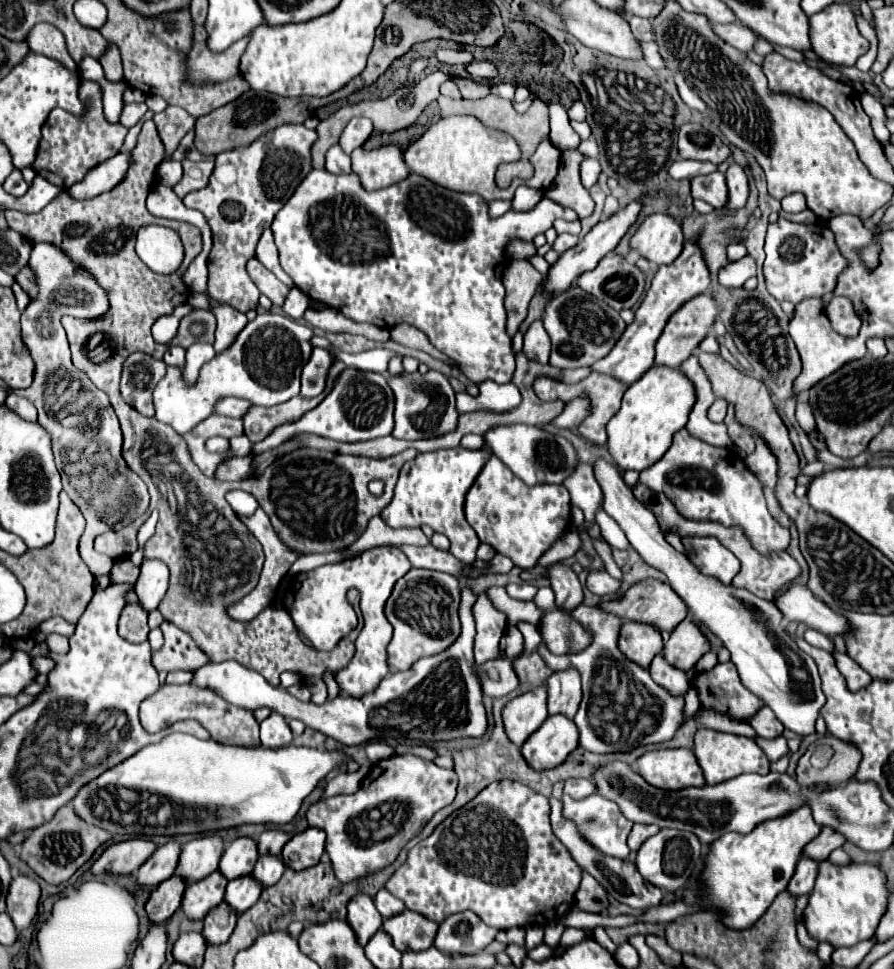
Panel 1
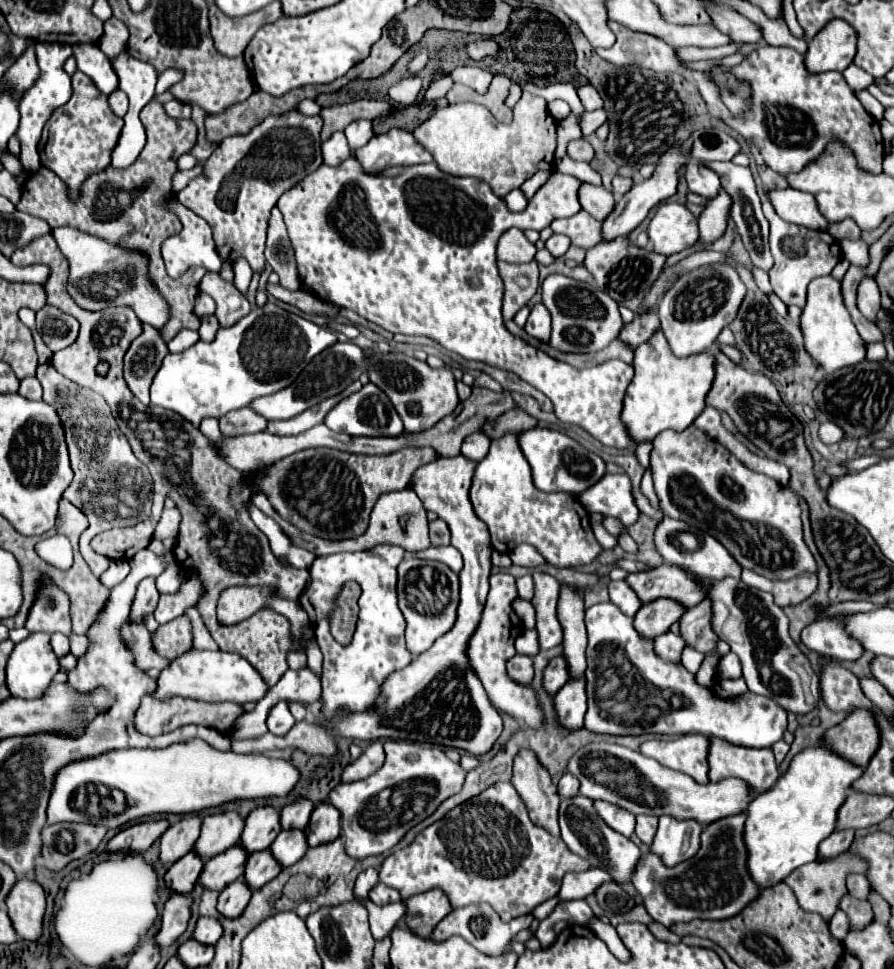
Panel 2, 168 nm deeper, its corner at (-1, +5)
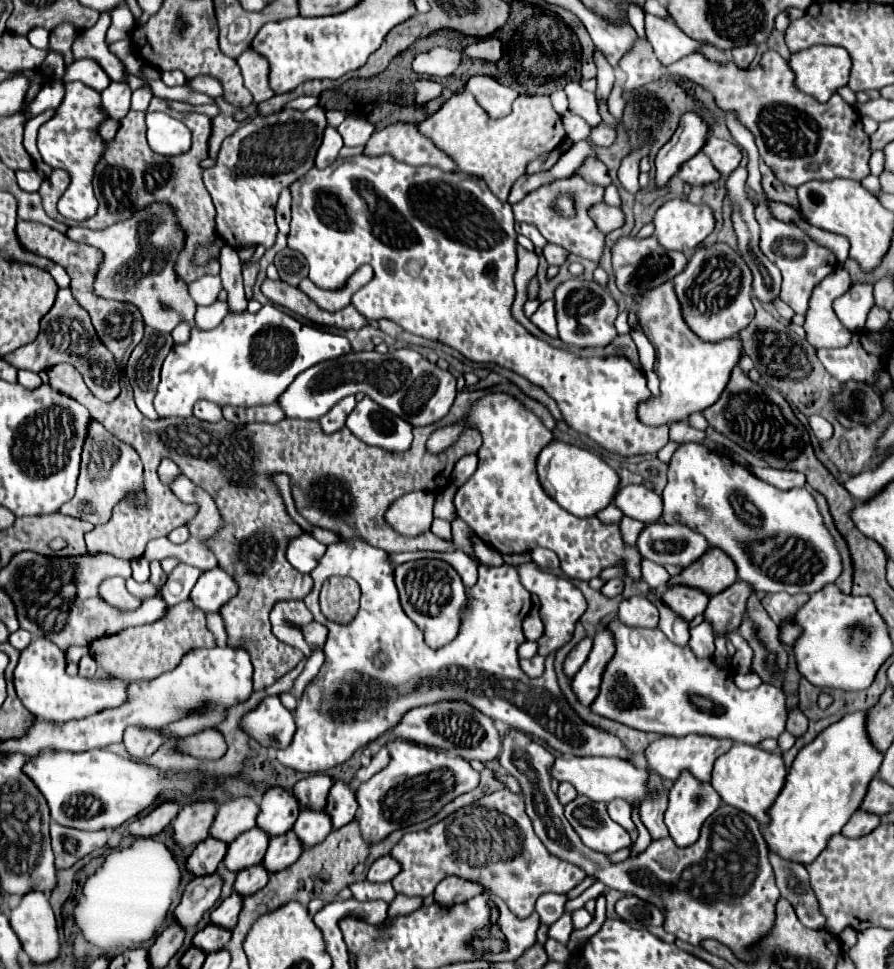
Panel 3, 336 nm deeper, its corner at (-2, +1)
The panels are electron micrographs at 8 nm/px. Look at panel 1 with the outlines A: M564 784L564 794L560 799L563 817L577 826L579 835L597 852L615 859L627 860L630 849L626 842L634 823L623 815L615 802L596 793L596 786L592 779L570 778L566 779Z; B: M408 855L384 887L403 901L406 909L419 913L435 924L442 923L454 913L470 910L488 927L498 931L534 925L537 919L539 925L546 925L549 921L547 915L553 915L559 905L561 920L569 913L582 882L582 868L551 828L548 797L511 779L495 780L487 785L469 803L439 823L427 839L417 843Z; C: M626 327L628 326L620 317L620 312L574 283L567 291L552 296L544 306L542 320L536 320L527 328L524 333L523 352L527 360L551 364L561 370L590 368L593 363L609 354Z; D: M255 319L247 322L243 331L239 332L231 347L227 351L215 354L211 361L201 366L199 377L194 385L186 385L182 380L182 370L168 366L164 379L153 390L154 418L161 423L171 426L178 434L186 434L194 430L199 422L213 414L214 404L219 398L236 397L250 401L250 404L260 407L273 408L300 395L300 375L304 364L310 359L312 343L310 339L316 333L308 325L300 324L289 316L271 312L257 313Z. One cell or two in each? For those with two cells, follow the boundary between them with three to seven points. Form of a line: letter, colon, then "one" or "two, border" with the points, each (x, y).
A: two, border (595, 793), (577, 799), (572, 798), (566, 793), (564, 794)
B: one
C: two, border (542, 320), (542, 325), (551, 345), (549, 349), (549, 363)
D: one

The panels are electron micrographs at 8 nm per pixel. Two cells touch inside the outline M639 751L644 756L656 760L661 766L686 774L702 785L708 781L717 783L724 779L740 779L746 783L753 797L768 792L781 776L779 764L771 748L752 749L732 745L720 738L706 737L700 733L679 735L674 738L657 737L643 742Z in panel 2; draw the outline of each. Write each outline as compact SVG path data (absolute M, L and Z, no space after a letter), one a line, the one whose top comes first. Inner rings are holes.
M692 733L675 736L674 738L657 737L648 740L643 742L639 751L641 754L644 754L644 756L656 760L661 766L666 766L668 769L686 774L697 783L704 785L709 781L709 746L709 737L700 733Z
M709 737L709 740L709 781L717 783L724 779L740 779L746 783L752 796L755 797L773 788L781 776L779 764L776 762L771 748L752 749L746 746L732 745L730 742L715 737Z

